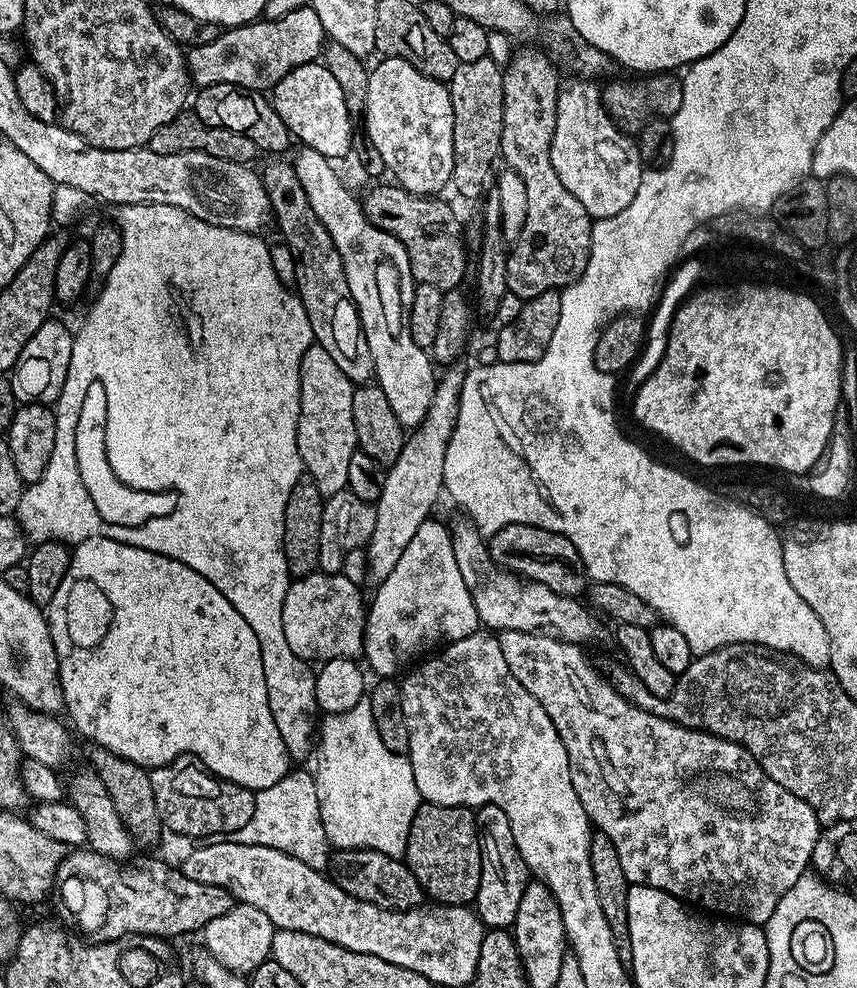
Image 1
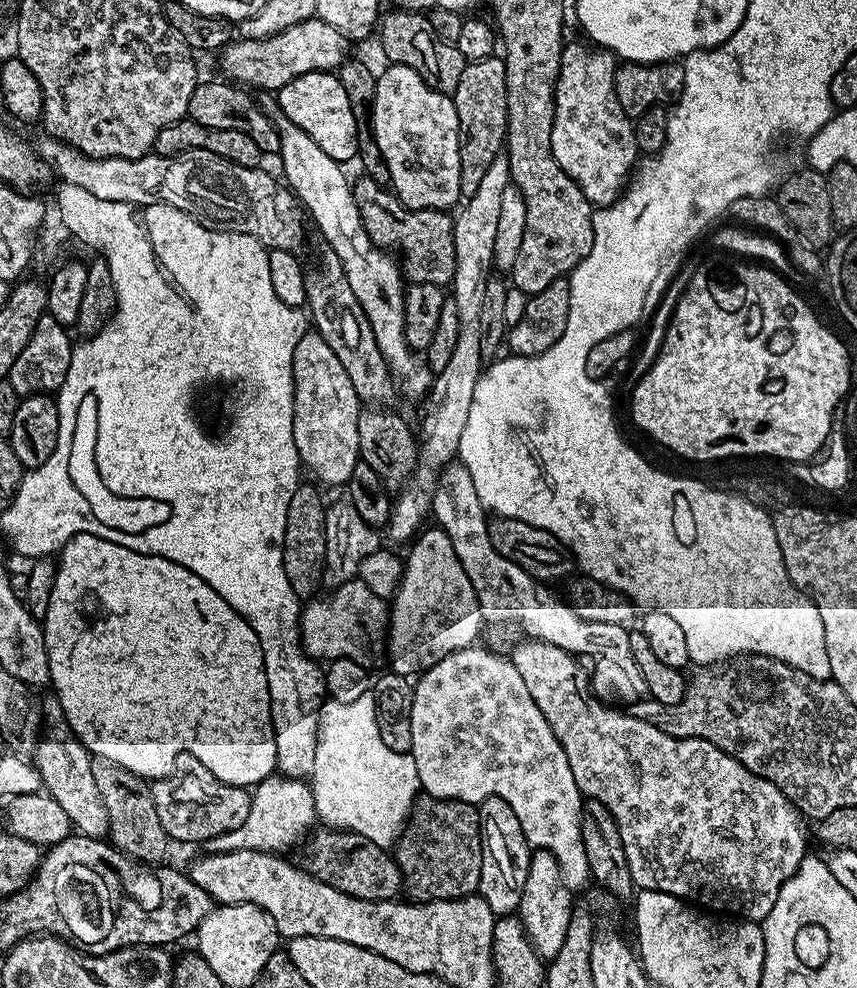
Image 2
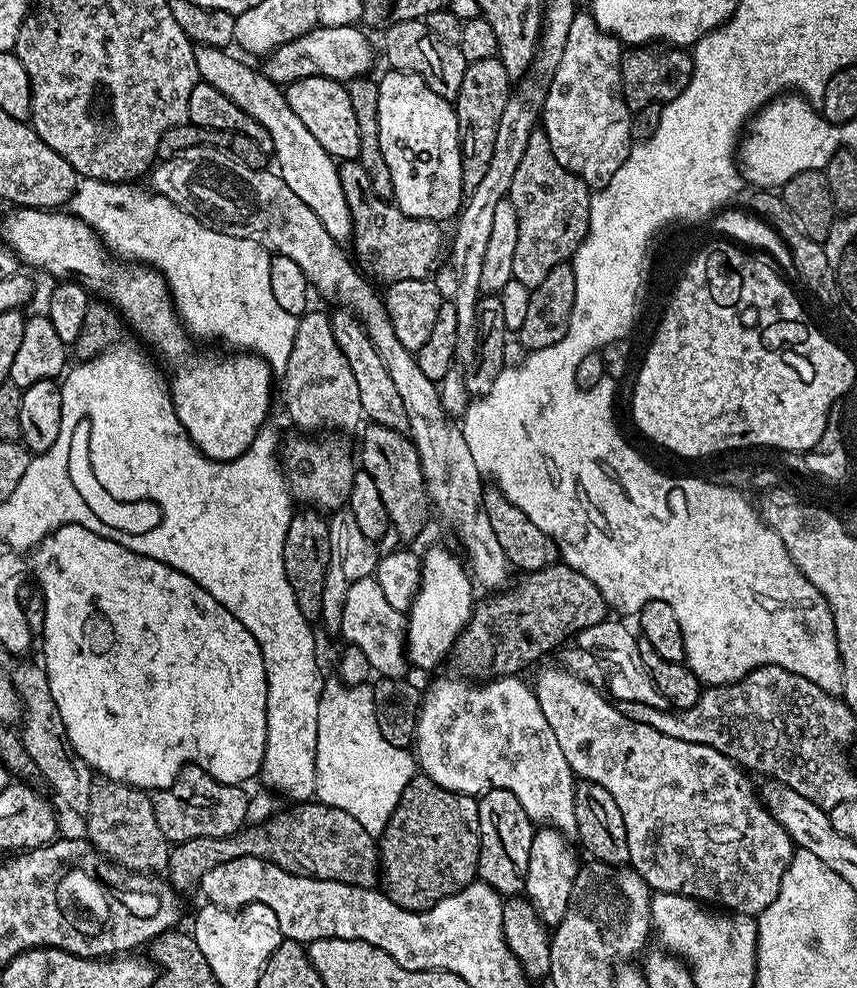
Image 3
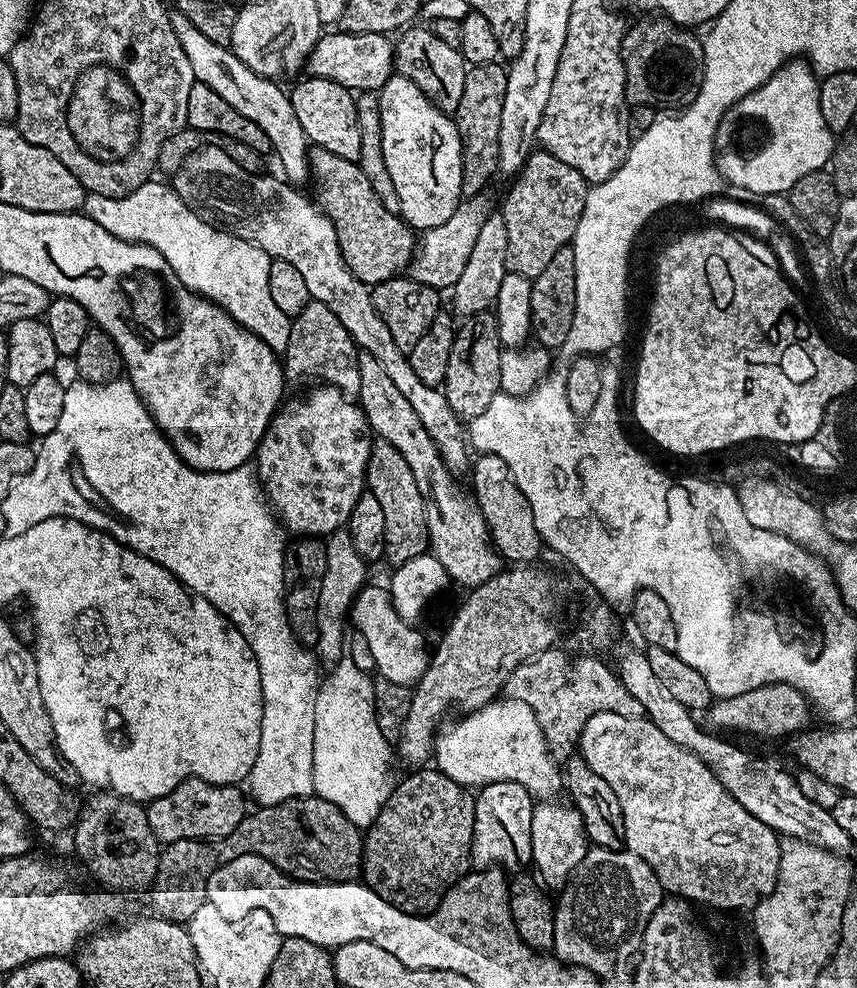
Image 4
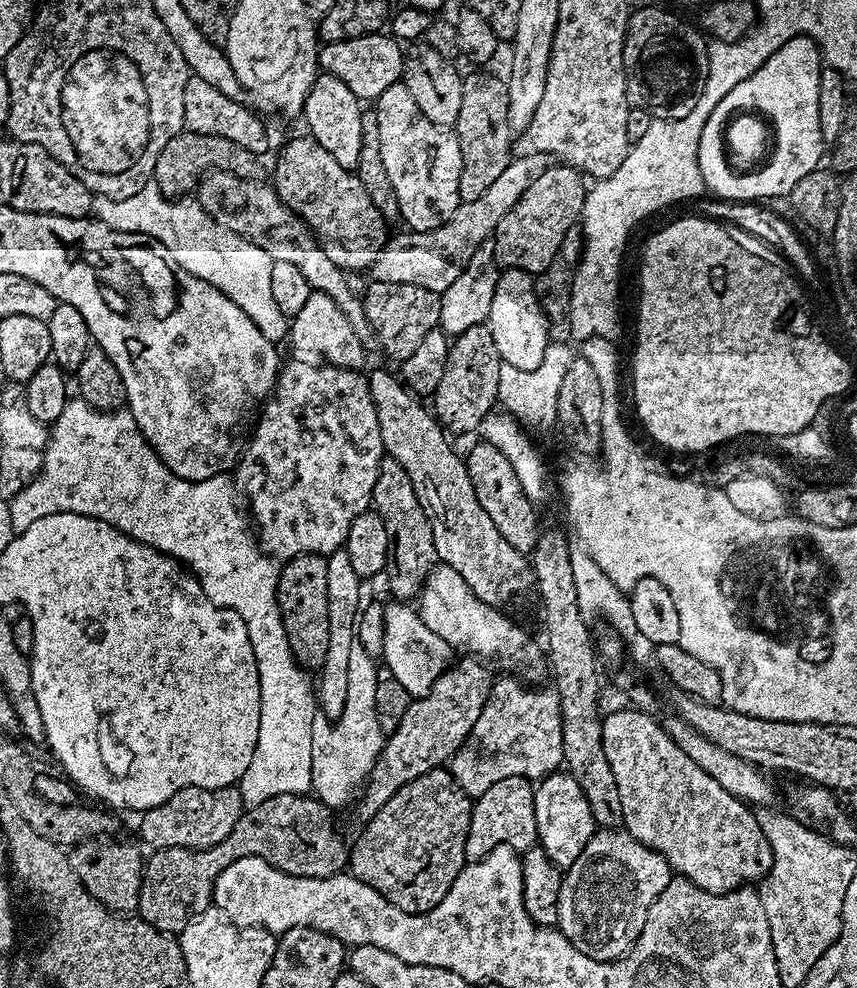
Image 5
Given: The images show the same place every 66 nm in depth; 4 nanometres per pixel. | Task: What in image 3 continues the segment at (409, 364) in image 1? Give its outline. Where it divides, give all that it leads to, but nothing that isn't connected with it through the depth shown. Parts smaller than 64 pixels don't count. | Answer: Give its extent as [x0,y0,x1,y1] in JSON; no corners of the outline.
[196,47,352,242]

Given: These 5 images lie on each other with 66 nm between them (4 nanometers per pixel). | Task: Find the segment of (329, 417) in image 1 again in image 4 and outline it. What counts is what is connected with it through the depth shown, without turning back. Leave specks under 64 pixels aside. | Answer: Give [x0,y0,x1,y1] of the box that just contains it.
[282,299,360,397]

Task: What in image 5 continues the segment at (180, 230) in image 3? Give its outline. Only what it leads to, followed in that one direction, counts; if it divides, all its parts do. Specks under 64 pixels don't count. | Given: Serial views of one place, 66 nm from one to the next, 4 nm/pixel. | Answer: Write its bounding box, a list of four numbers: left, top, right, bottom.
[94,182,290,342]

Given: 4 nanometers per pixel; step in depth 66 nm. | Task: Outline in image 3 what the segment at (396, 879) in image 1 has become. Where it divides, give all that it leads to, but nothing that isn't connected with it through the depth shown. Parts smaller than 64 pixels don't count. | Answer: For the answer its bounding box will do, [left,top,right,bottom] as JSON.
[167,802,381,893]

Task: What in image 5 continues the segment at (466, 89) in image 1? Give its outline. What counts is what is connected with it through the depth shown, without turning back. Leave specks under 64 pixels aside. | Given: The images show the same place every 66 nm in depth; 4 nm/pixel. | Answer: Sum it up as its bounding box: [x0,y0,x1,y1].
[454,70,514,181]

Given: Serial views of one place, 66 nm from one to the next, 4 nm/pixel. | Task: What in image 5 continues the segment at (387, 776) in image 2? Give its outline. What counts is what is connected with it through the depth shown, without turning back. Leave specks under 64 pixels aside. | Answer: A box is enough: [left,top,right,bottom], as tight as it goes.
[311,639,386,810]

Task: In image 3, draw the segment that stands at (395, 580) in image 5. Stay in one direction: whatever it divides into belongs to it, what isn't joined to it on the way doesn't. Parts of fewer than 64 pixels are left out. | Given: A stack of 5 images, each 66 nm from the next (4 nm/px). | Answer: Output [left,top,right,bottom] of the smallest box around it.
[358,423,430,540]

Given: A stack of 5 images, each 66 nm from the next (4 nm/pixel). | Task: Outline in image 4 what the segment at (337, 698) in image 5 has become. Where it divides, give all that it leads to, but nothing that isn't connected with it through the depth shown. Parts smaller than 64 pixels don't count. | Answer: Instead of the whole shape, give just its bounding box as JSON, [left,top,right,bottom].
[316,530,369,666]

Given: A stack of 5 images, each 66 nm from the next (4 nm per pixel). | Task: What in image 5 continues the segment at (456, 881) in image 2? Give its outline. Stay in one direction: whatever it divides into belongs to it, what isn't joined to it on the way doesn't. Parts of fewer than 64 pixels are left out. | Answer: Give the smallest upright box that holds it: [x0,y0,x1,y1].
[347,767,474,914]

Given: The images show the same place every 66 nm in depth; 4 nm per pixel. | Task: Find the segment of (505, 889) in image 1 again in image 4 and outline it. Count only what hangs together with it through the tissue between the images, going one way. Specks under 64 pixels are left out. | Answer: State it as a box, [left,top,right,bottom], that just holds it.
[471,782,534,870]

